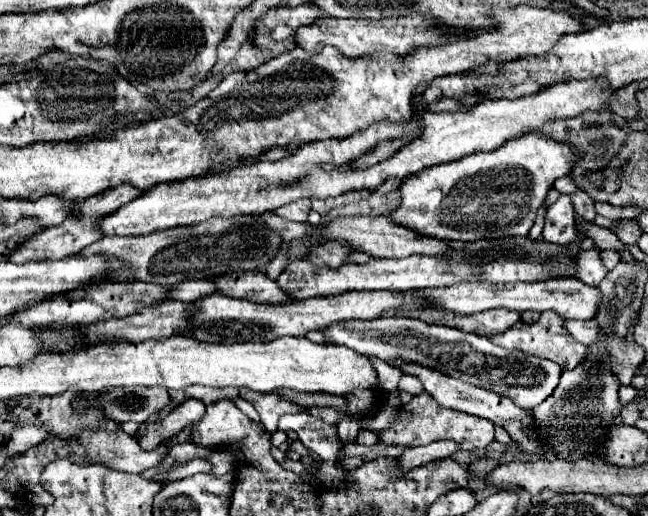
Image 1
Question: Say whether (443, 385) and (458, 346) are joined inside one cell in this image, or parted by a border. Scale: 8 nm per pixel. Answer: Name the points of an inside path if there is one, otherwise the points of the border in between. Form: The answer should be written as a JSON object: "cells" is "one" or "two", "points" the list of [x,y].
{"cells":"two","points":[[422,364],[423,366],[431,367],[433,370],[440,370],[443,374],[447,374],[447,376],[456,378],[461,382],[473,384],[473,386]]}

